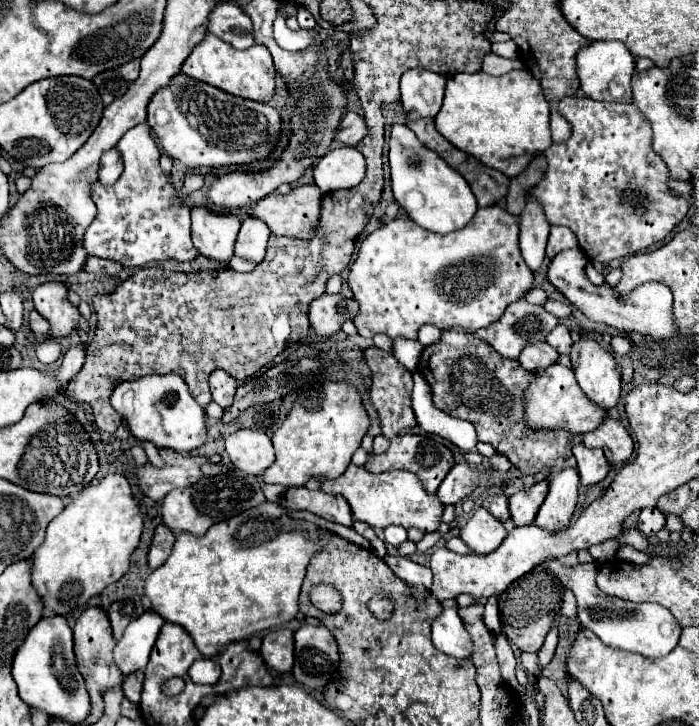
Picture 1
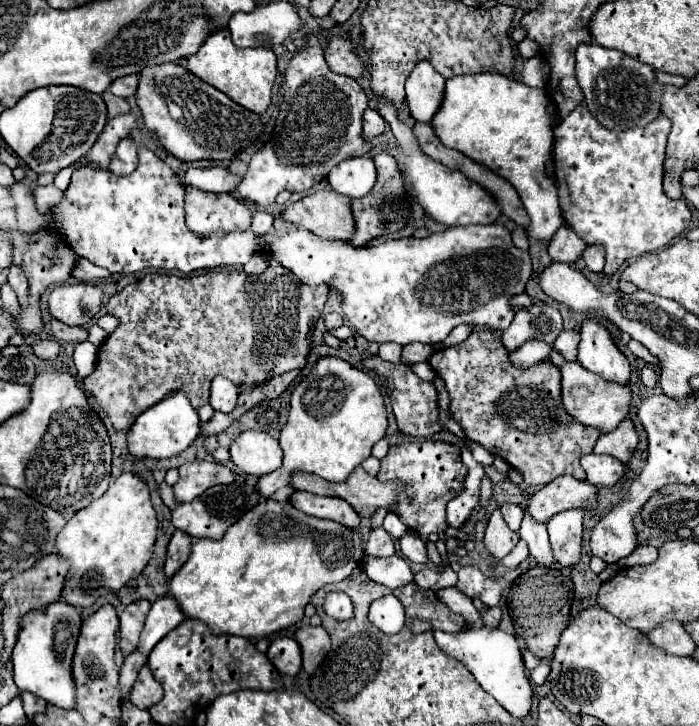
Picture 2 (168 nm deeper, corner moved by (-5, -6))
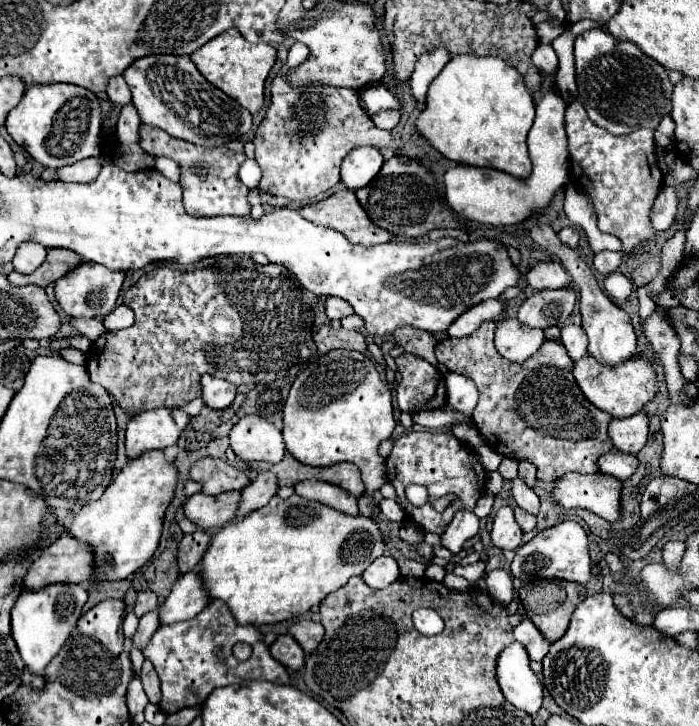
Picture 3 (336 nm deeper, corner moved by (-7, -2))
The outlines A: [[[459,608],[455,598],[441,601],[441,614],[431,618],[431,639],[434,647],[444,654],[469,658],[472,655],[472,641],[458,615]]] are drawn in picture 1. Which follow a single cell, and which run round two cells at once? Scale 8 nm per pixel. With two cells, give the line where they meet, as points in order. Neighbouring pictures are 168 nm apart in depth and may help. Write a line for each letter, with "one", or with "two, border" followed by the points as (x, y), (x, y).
A: one

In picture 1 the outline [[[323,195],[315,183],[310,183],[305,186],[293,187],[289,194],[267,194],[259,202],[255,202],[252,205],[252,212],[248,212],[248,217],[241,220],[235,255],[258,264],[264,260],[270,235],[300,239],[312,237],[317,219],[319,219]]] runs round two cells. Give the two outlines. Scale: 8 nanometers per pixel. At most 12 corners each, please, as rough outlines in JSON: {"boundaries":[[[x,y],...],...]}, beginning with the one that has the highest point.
{"boundaries":[[[315,183],[270,193],[247,216],[271,235],[309,239],[323,195]],[[242,219],[235,255],[262,263],[270,229],[260,219]]]}

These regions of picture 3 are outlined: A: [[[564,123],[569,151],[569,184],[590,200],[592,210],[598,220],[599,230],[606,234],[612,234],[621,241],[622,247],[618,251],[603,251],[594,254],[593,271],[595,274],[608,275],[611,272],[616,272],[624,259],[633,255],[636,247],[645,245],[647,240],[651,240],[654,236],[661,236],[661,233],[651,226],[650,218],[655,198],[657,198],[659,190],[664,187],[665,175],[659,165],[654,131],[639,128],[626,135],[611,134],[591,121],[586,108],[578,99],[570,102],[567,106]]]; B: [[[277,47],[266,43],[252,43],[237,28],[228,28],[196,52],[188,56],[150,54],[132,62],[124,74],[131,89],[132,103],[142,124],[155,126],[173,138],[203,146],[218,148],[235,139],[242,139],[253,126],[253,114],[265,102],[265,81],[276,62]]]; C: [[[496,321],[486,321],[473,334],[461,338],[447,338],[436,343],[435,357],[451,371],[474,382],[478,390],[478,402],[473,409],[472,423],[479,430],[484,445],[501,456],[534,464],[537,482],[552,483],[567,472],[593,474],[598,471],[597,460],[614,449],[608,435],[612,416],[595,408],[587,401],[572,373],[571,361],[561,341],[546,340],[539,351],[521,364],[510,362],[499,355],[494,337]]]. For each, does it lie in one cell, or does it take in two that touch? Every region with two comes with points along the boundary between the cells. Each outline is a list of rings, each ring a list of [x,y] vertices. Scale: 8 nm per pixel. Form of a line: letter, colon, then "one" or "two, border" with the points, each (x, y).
A: one
B: two, border (190, 57), (196, 69), (204, 77), (252, 114)
C: one

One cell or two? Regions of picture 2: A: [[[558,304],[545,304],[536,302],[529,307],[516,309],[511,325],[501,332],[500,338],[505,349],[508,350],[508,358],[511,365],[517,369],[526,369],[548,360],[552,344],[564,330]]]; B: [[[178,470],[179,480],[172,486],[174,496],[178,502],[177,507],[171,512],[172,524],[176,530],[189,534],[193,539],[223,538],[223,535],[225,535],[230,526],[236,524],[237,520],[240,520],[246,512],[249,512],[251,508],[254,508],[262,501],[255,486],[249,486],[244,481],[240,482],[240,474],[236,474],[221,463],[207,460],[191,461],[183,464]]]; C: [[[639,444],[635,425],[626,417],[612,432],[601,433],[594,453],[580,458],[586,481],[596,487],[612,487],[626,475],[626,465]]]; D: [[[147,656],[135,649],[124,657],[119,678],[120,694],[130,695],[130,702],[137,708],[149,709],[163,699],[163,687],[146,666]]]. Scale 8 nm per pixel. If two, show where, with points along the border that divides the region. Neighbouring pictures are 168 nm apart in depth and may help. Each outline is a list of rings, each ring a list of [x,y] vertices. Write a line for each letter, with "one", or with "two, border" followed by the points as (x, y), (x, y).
A: two, border (551, 345), (541, 339), (527, 339), (508, 352)
B: two, border (238, 478), (231, 483), (213, 485), (191, 501), (178, 503)
C: two, border (594, 453), (612, 455), (626, 464)
D: two, border (145, 665), (137, 672), (136, 679), (129, 693)

